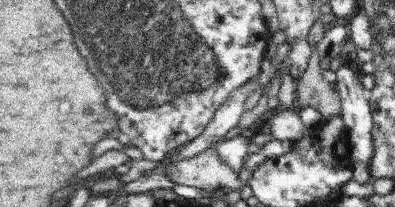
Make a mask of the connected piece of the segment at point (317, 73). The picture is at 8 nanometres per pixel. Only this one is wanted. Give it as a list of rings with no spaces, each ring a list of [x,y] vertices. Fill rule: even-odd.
[[[314,53],[310,65],[296,79],[297,109],[311,107],[320,113],[321,119],[341,117],[341,97],[333,86],[334,82],[323,77],[323,69],[318,65],[318,54]]]

